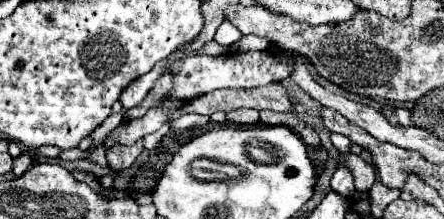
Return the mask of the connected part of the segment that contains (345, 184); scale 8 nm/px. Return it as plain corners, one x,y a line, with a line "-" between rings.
343,165
337,167
337,171
331,177
331,189
337,191
339,195
343,195
343,197
349,197
349,195
355,193
353,175
351,175
351,171
347,167
343,167

